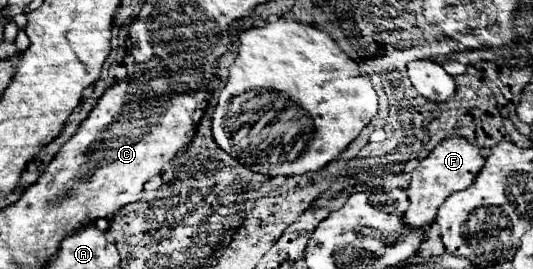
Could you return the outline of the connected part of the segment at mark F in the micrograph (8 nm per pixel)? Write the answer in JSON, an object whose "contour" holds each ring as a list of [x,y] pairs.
{"contour":[[[453,136],[443,140],[425,160],[419,162],[419,166],[413,170],[411,176],[411,184],[407,190],[407,198],[409,198],[409,208],[403,214],[403,222],[407,228],[429,228],[435,220],[435,214],[439,210],[439,206],[453,194],[459,190],[465,190],[473,184],[475,176],[479,174],[479,170],[483,168],[485,158],[481,154],[481,150],[471,144],[465,138]]]}

